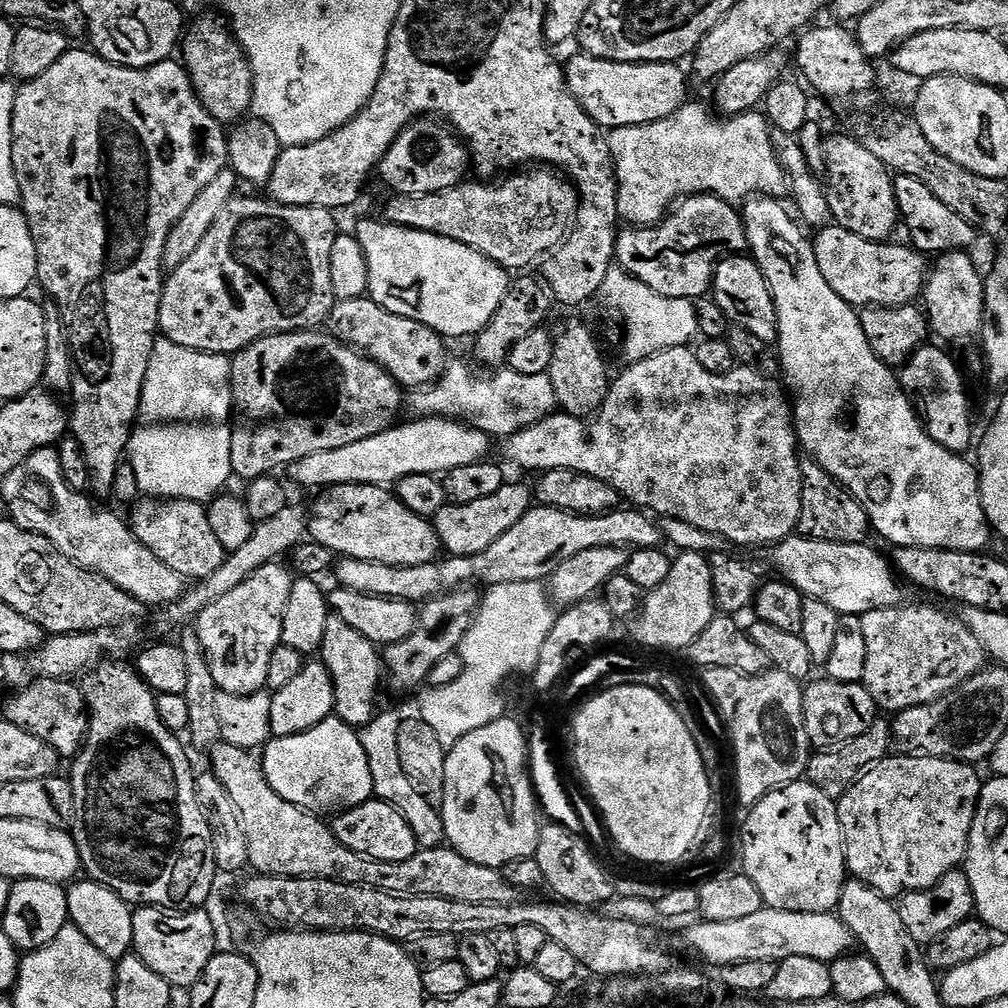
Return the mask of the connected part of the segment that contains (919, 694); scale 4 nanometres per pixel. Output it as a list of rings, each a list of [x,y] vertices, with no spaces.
[[[908,602],[899,608],[870,610],[860,621],[866,637],[866,674],[862,683],[870,690],[877,709],[885,708],[889,714],[934,702],[985,667],[982,642],[974,638],[959,615],[951,616],[940,608]]]

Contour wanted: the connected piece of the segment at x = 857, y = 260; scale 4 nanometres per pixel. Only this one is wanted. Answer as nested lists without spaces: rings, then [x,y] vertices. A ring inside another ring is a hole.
[[[833,222],[819,229],[812,240],[822,278],[847,304],[861,308],[900,308],[921,299],[930,264],[925,253],[917,252],[907,243],[867,240]]]

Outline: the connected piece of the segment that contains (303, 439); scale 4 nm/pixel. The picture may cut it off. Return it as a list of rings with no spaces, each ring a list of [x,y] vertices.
[[[327,330],[275,332],[235,353],[231,362],[234,415],[230,462],[233,475],[241,481],[271,475],[276,468],[286,468],[318,450],[338,450],[362,442],[362,438],[374,438],[374,434],[382,434],[397,423],[402,389],[396,379]]]

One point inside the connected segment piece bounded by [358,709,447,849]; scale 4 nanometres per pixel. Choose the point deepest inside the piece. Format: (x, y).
(379, 738)

